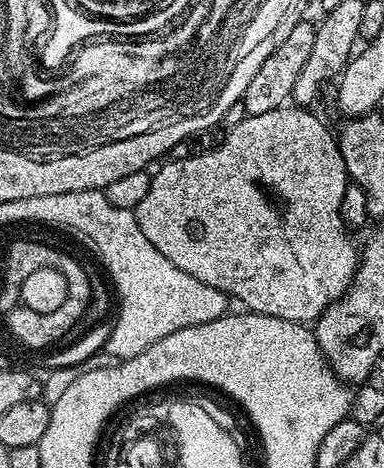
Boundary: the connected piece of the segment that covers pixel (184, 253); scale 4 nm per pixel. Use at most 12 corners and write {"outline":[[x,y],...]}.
{"outline":[[244,116],[133,212],[185,275],[314,323],[360,250],[336,134]]}

